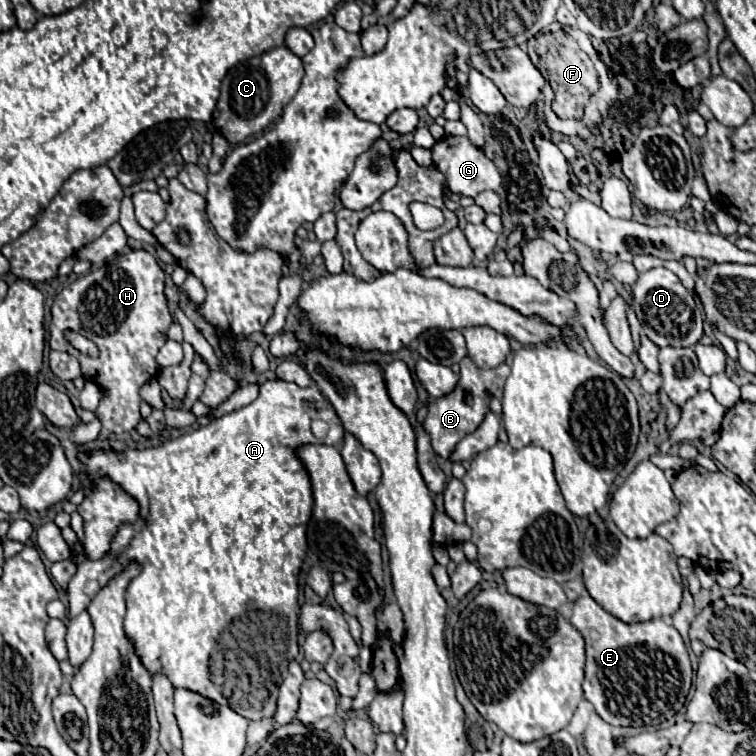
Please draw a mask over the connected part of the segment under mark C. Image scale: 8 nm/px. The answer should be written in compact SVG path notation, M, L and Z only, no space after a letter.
M285 45L235 65L221 83L221 97L217 101L217 109L213 111L215 129L231 145L243 143L247 137L259 133L281 115L283 107L297 93L301 79L303 79L303 63Z

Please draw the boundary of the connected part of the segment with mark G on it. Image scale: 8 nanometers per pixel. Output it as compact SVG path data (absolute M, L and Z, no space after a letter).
M447 135L439 141L435 141L431 153L433 153L433 163L445 173L449 189L453 193L461 193L463 197L477 197L481 191L499 191L501 173L485 157L485 153L481 153L475 145L471 145L471 141L467 137Z

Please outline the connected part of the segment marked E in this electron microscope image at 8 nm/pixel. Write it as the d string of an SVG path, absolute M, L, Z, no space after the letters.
M583 595L575 601L571 625L583 635L587 647L587 665L583 681L585 699L593 703L597 715L603 721L621 727L655 727L683 709L687 693L691 689L693 669L685 643L673 625L665 623L663 619L653 619L647 623L633 623L633 625L623 623L617 617L609 615L589 595Z

